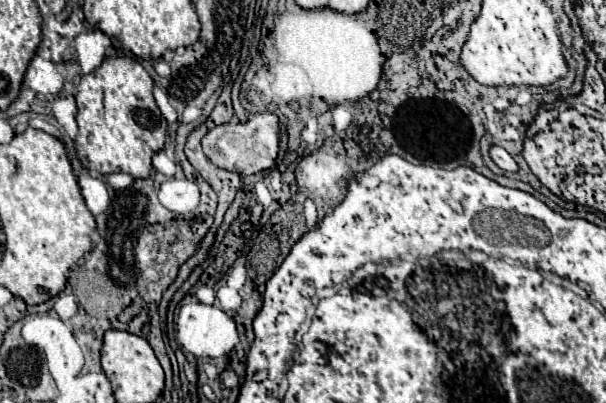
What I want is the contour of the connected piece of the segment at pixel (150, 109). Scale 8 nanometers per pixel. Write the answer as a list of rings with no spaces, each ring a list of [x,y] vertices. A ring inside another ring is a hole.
[[[132,56],[106,58],[94,72],[84,74],[78,92],[78,136],[76,154],[84,168],[98,174],[126,172],[134,178],[148,178],[152,156],[164,148],[166,120],[152,96],[152,78]]]

